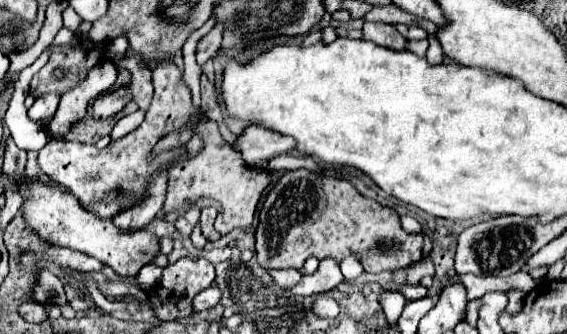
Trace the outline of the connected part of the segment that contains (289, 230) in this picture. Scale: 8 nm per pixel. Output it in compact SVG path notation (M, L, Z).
M300 168L300 170L286 172L286 174L276 182L276 186L268 192L268 196L266 196L264 204L262 204L262 210L260 210L260 224L258 224L258 228L256 228L256 258L258 258L258 264L260 264L262 268L266 268L266 270L288 270L288 268L296 268L296 270L300 270L302 264L304 264L310 256L316 256L318 260L334 258L336 262L342 262L342 260L348 258L348 256L358 256L360 262L362 262L364 272L378 274L378 272L386 272L386 270L392 272L392 270L398 270L398 268L406 268L406 266L418 262L418 260L422 258L422 240L424 240L422 234L408 234L408 232L402 230L402 226L400 226L400 218L398 218L398 212L396 212L396 210L386 208L386 206L380 206L380 204L374 202L372 198L364 198L364 196L362 196L362 194L360 194L350 182L346 182L346 180L338 180L338 178L326 178L326 176L320 178L318 174Z

